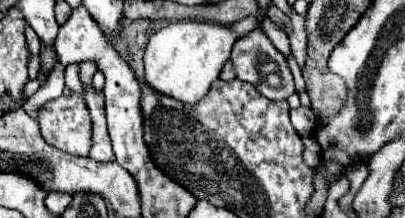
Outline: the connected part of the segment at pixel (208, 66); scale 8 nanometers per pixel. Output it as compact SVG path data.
M248 16L232 26L216 26L210 22L196 22L196 20L184 20L184 22L172 22L170 26L156 32L144 52L144 80L148 88L176 98L180 102L196 104L200 102L208 90L210 84L220 76L222 66L230 58L230 50L238 36L248 34L258 26L256 16Z

